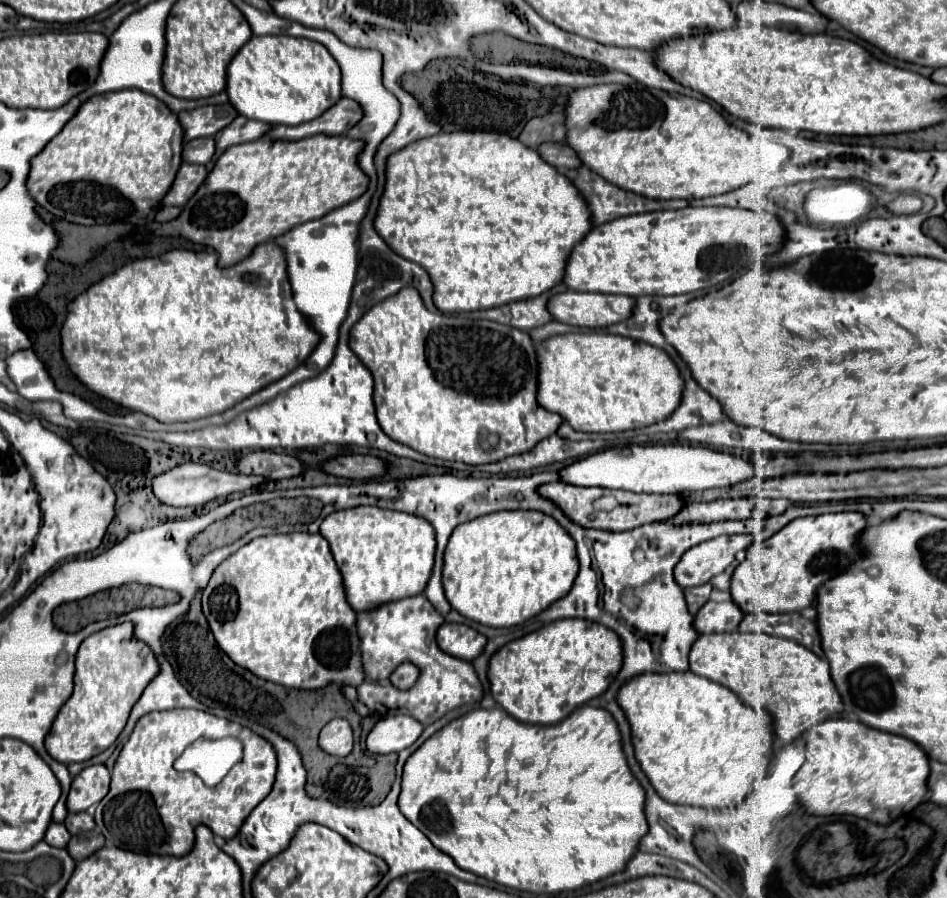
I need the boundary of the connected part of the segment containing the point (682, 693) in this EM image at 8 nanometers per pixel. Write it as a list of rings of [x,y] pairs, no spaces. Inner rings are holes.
[[[690,671],[686,673],[644,673],[640,677],[630,679],[618,693],[618,701],[620,707],[624,709],[630,725],[632,725],[632,743],[634,743],[634,751],[636,751],[636,759],[642,767],[642,771],[648,775],[650,783],[654,785],[654,789],[658,791],[658,795],[670,803],[676,805],[692,805],[692,807],[702,807],[702,809],[730,809],[740,805],[750,793],[752,793],[752,783],[754,779],[766,775],[770,771],[770,763],[772,763],[772,753],[774,753],[774,721],[766,711],[756,711],[750,705],[746,705],[744,701],[740,701],[740,697],[732,691],[728,691],[724,685],[718,685],[710,679],[702,679],[700,675],[692,675]]]

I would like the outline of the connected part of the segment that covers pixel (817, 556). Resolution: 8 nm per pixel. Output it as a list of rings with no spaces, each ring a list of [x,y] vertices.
[[[832,513],[800,517],[770,539],[758,539],[748,547],[744,563],[734,569],[731,597],[746,613],[794,613],[812,607],[816,591],[828,579],[846,573],[864,557],[860,533],[868,527],[862,513]]]

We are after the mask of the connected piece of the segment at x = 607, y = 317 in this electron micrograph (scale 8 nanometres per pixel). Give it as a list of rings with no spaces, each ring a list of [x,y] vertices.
[[[566,291],[558,293],[550,303],[556,321],[576,327],[610,327],[632,317],[636,299],[624,295],[598,295]]]

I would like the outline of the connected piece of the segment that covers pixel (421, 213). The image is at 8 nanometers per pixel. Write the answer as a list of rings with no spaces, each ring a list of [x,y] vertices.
[[[456,131],[456,133],[440,133],[440,135],[432,135],[428,139],[420,139],[412,145],[404,147],[402,151],[396,151],[390,157],[388,169],[386,169],[386,189],[380,199],[378,217],[376,217],[374,225],[376,225],[376,231],[380,233],[380,237],[384,237],[384,241],[390,245],[390,249],[394,249],[402,257],[422,265],[430,273],[432,283],[436,285],[436,293],[434,293],[436,307],[444,313],[462,313],[462,311],[494,309],[496,305],[506,305],[510,301],[524,301],[530,297],[538,297],[538,295],[550,291],[552,287],[556,287],[558,283],[562,283],[564,269],[568,265],[568,257],[570,257],[572,249],[588,235],[588,229],[592,229],[592,213],[590,213],[586,199],[574,187],[574,183],[564,173],[560,173],[554,165],[546,163],[536,149],[520,143],[518,139],[510,137],[507,133]]]

